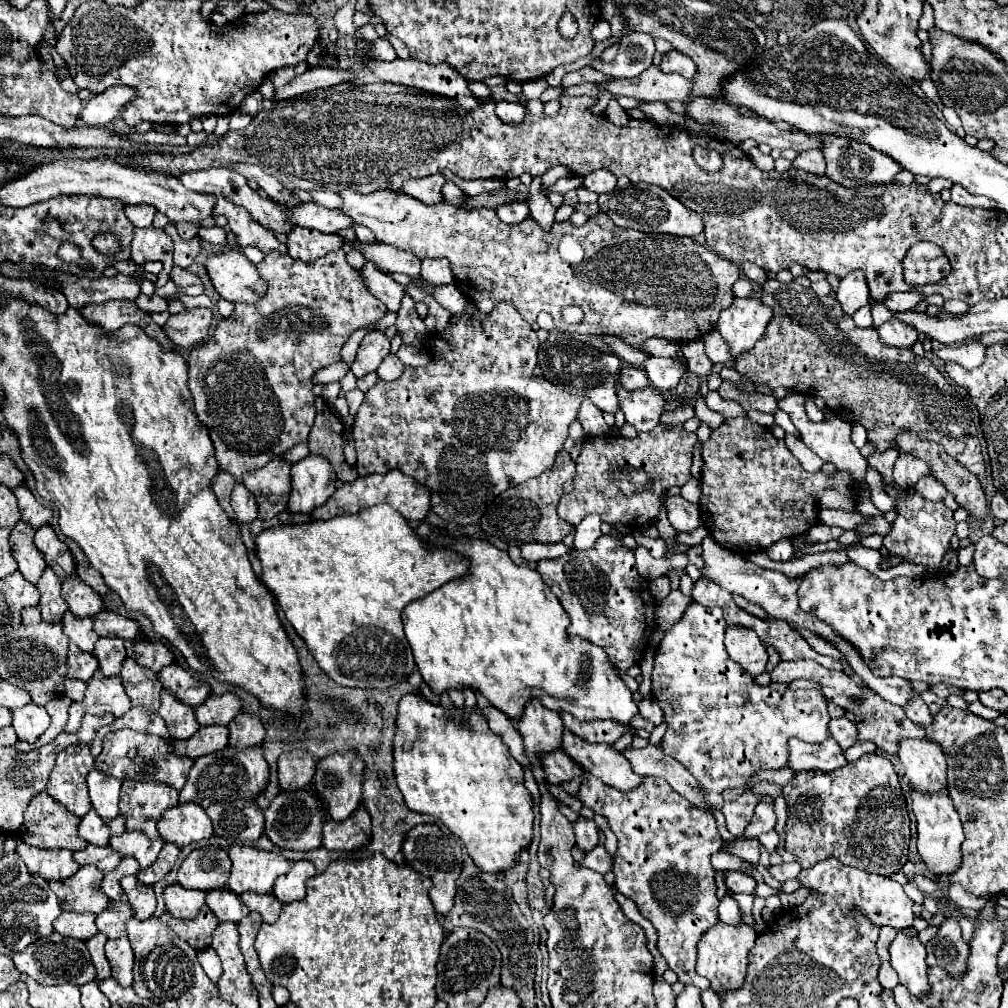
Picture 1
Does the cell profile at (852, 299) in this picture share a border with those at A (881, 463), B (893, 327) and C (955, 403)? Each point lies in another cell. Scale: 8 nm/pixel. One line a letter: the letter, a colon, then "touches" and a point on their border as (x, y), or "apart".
A: apart
B: apart
C: touches (842, 308)

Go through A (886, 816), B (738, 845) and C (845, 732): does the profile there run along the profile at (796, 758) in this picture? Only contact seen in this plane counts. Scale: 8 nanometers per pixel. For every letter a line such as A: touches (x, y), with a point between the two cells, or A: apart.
A: touches (820, 770)
B: apart
C: touches (837, 743)

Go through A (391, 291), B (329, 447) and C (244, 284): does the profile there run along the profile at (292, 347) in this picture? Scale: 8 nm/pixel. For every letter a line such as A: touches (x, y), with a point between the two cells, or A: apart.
A: touches (370, 292)
B: touches (314, 419)
C: touches (261, 295)

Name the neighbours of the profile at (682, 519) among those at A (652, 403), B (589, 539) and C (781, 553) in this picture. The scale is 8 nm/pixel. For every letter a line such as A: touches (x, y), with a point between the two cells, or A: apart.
A: apart
B: apart
C: apart

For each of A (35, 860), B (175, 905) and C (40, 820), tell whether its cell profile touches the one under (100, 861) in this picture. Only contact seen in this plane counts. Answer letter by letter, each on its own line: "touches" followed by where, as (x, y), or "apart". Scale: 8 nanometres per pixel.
A: touches (75, 859)
B: apart
C: touches (81, 849)

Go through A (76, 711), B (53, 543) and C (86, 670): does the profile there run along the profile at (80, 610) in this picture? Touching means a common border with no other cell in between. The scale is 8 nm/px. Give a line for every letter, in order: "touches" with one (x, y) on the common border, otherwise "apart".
A: apart
B: touches (68, 578)
C: apart

